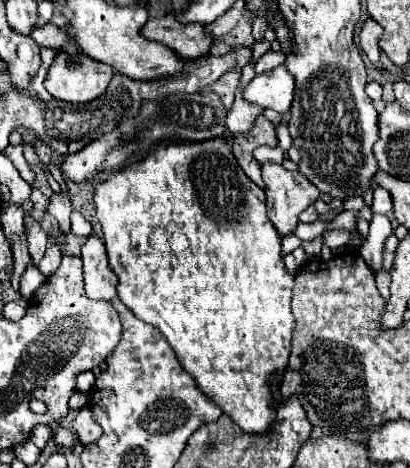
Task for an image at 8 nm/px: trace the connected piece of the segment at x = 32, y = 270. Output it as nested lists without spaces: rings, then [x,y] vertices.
[[[29,264],[25,274],[21,276],[21,294],[25,298],[33,296],[33,292],[43,284],[43,280],[45,280],[45,276],[41,274],[41,270],[35,264]]]

